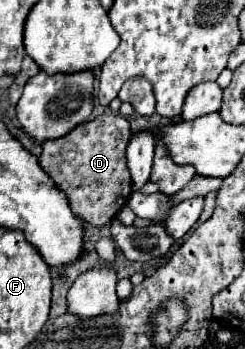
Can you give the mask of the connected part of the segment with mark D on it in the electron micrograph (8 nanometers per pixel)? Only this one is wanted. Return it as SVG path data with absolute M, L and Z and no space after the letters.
M101 114L95 120L83 122L57 142L41 146L39 164L65 190L71 210L93 226L107 226L115 214L127 206L131 196L131 178L125 164L125 146L131 128L127 118L119 114Z

